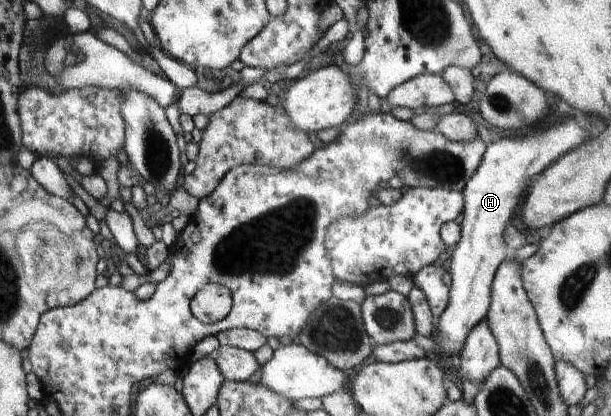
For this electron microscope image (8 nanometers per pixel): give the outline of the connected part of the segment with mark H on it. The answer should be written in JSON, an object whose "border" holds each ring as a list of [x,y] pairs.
{"border":[[[575,118],[554,126],[544,132],[532,132],[528,136],[504,138],[485,148],[479,167],[467,180],[462,212],[461,239],[453,248],[450,274],[452,286],[449,287],[448,306],[439,316],[437,331],[445,334],[445,346],[436,347],[432,354],[445,361],[445,367],[452,363],[452,355],[463,348],[468,333],[487,315],[492,292],[492,281],[497,268],[510,258],[510,248],[505,241],[505,228],[511,223],[512,216],[520,199],[526,194],[532,180],[544,169],[562,157],[586,136],[585,130]]]}

